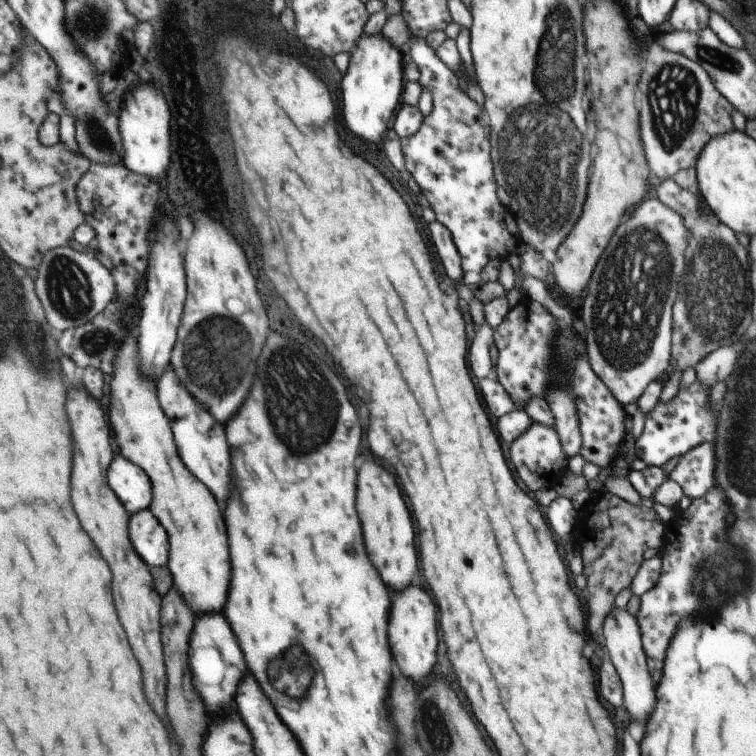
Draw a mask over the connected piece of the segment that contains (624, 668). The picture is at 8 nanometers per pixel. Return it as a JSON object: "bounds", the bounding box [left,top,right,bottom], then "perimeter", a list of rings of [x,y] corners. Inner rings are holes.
{"bounds":[603,608,657,724],"perimeter":[[[615,608],[613,612],[609,612],[603,620],[603,646],[609,654],[611,664],[615,666],[621,686],[623,686],[623,706],[627,710],[629,716],[633,716],[635,722],[645,724],[647,714],[653,708],[653,702],[657,700],[657,690],[653,684],[653,678],[649,676],[651,672],[647,672],[649,668],[645,668],[645,658],[647,654],[643,654],[645,650],[641,650],[641,628],[637,628],[639,622],[635,622],[635,618],[621,608]]]}

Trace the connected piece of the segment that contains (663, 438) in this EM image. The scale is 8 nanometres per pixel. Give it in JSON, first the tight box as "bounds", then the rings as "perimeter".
{"bounds":[635,382,715,468],"perimeter":[[[693,382],[689,388],[677,392],[669,404],[657,404],[653,412],[645,416],[645,426],[641,436],[635,440],[635,456],[647,464],[647,468],[663,468],[671,456],[691,452],[703,442],[713,442],[715,438],[715,408],[707,410],[709,388]]]}

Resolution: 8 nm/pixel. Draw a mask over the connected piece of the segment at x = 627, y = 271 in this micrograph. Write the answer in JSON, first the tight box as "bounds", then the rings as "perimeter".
{"bounds":[581,198,687,410],"perimeter":[[[659,198],[639,204],[629,216],[593,268],[581,302],[581,332],[593,372],[625,408],[633,410],[647,386],[671,366],[671,318],[687,230],[683,218]]]}

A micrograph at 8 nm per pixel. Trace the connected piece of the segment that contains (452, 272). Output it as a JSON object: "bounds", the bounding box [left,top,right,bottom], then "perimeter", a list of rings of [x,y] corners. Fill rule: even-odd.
{"bounds":[427,222,465,280],"perimeter":[[[433,222],[427,226],[429,228],[429,238],[441,258],[443,270],[451,280],[461,280],[461,276],[465,274],[461,268],[461,256],[457,252],[457,246],[453,242],[451,230],[439,222]]]}

